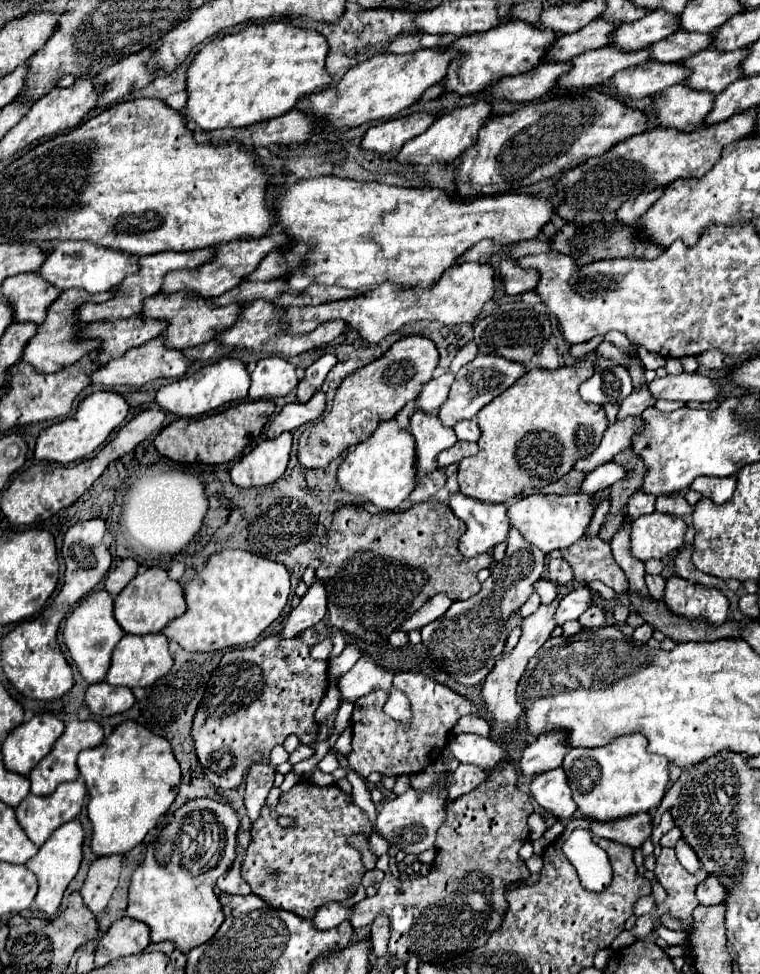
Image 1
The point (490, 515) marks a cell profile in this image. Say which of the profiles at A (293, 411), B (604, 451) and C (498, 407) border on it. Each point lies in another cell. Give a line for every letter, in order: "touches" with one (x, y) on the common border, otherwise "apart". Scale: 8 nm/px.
A: apart
B: apart
C: touches (482, 500)

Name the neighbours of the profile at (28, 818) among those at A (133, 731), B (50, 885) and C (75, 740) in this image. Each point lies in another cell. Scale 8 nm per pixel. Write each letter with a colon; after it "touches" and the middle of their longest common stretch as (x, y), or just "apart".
A: touches (86, 788)
B: touches (55, 829)
C: touches (55, 787)

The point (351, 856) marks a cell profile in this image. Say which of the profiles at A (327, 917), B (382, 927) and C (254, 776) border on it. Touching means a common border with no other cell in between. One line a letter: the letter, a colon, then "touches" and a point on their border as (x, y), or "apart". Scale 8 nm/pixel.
A: touches (323, 905)
B: apart
C: touches (259, 813)

